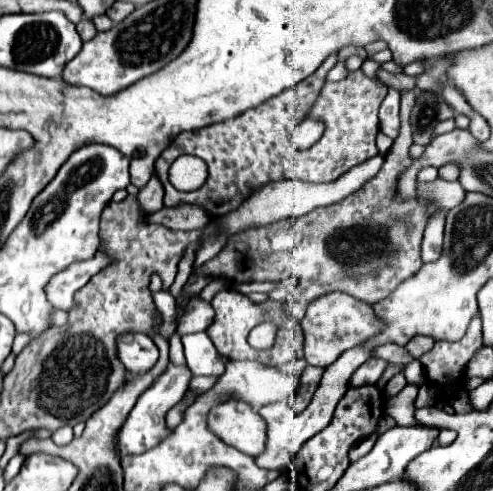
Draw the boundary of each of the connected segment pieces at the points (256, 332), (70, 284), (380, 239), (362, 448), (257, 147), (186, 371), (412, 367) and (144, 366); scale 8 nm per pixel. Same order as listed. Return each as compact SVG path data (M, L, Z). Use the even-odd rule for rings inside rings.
M265 320L251 330L249 342L253 348L271 348L275 344L275 334L277 334L277 322Z
M97 250L97 254L91 260L75 262L69 268L61 270L59 274L55 274L55 278L51 278L51 282L45 288L49 302L59 310L69 312L71 308L75 308L75 292L83 284L87 284L91 276L95 276L107 264L109 264L109 258L101 250Z
M400 92L400 129L397 140L385 156L381 172L345 200L315 208L313 212L281 220L277 224L239 232L227 246L195 272L227 276L235 282L265 282L297 276L299 284L291 294L291 316L303 318L305 306L329 292L345 292L367 304L387 298L403 280L421 268L421 240L427 226L427 208L415 198L401 200L397 182L413 162L409 156L413 134L409 112L415 92Z
M369 436L367 440L363 440L363 442L359 442L359 444L355 444L353 448L351 448L351 462L355 462L357 458L361 458L361 456L365 456L371 448L373 448L373 444L375 444L375 440L377 440L377 436Z
M331 54L331 58L327 58L309 78L301 80L289 90L283 90L279 96L273 96L257 108L251 108L235 118L211 124L207 128L179 134L155 162L155 174L165 188L165 206L171 208L179 204L197 204L211 218L225 216L267 182L277 182L285 178L303 182L333 182L349 168L379 154L375 146L375 136L379 130L377 112L383 98L387 96L387 86L379 80L367 78L361 70L349 72L349 76L341 82L329 82L329 120L317 144L313 144L309 150L299 152L287 142L291 130L305 118L307 110L313 106L325 82L325 76L335 66L335 62L337 56ZM215 125L219 131L215 131ZM183 152L199 156L207 162L209 178L199 190L179 192L169 183L167 172L173 160L179 158Z
M169 362L169 366L165 368L165 372L153 382L153 386L149 386L137 400L137 404L133 406L129 418L125 420L123 428L119 430L119 444L121 444L121 456L125 454L141 454L143 450L153 448L157 442L161 442L169 430L165 428L165 414L171 406L175 406L187 392L189 380L193 378L191 368L187 364L173 364Z
M419 360L411 362L411 364L407 366L407 372L403 372L403 374L405 374L405 378L407 378L407 382L409 382L409 384L423 386L423 384L427 382L425 372L423 372L423 366L421 366L421 362L419 362Z
M123 332L117 338L117 354L129 374L139 376L149 372L159 360L159 348L147 334Z

